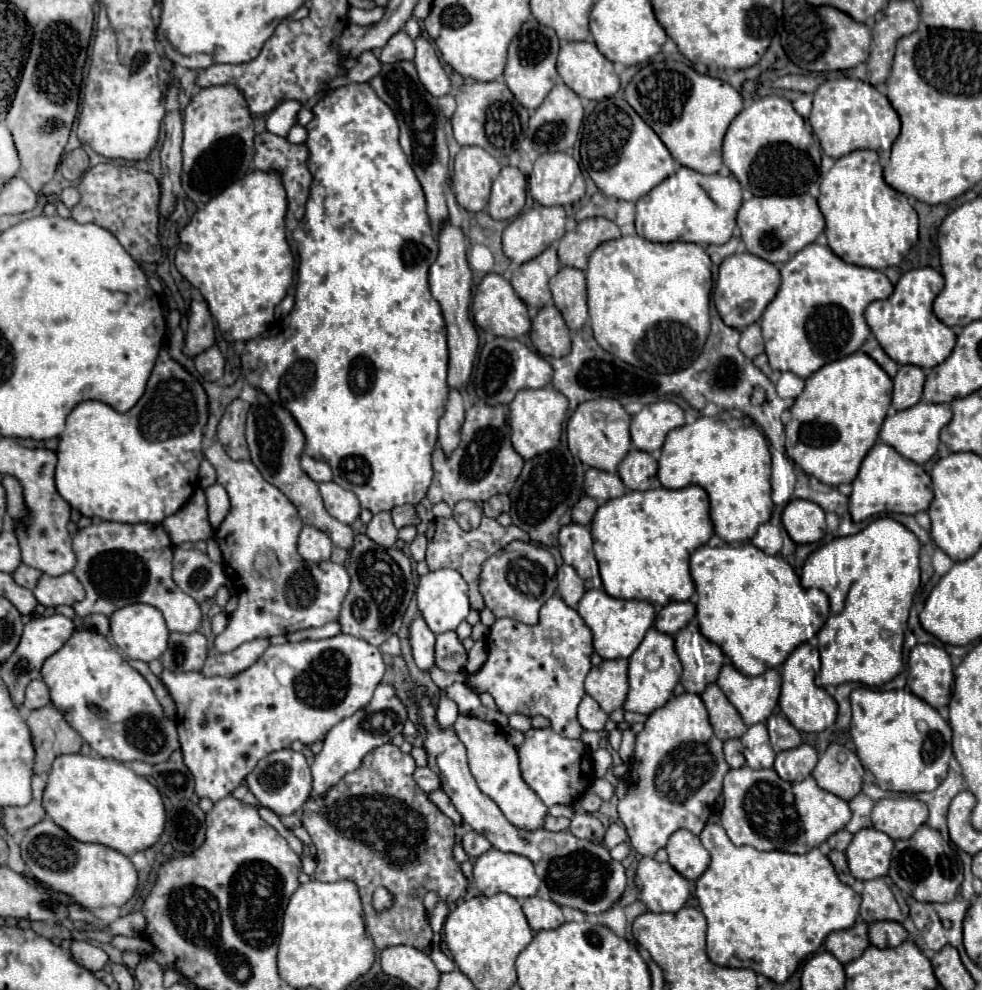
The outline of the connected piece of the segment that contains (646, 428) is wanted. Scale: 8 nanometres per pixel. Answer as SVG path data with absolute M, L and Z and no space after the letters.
M656 401L632 417L630 437L632 443L646 453L662 447L668 431L684 425L684 411L672 401Z

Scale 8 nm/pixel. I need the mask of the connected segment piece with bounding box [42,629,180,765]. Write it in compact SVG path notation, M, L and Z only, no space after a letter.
M76 631L60 651L44 661L42 679L50 689L52 705L100 757L158 765L180 749L176 721L164 715L148 681L98 631Z

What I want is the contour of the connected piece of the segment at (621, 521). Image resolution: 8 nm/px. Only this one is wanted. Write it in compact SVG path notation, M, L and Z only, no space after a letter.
M690 485L678 491L672 489L650 489L650 491L628 491L624 497L606 501L598 507L590 525L594 539L594 553L600 565L600 577L604 591L616 599L640 599L652 605L666 605L672 601L688 601L694 593L694 581L690 577L688 559L690 553L708 543L714 535L710 521L708 493Z

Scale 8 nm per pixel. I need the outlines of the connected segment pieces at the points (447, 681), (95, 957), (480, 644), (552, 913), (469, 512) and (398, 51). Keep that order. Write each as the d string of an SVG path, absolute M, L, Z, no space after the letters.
M434 667L434 669L430 671L430 677L432 677L432 681L434 681L440 689L446 689L446 687L450 687L454 681L462 681L462 679L464 679L462 673L448 673L448 671L442 671L442 669L438 669L438 667Z
M72 941L72 945L70 945L70 955L72 955L72 959L74 959L78 965L82 965L84 969L88 969L88 971L92 971L92 973L100 971L100 969L108 963L108 955L106 955L100 947L90 945L90 943L86 943L86 941Z
M476 641L474 647L472 647L468 653L470 653L470 663L466 665L466 669L468 669L468 673L472 675L472 673L476 673L476 671L484 665L484 661L486 661L486 657L488 657L488 653L486 653L486 643L484 643L484 641Z
M528 897L522 903L524 915L532 927L532 931L556 929L564 923L562 909L554 901L544 901L540 897Z
M458 501L454 505L454 519L464 531L476 529L482 519L482 505L474 501Z
M398 31L398 35L392 35L388 39L388 43L382 47L382 55L380 55L380 61L382 63L396 63L396 61L412 61L414 59L414 41L404 35L400 35L404 31Z

